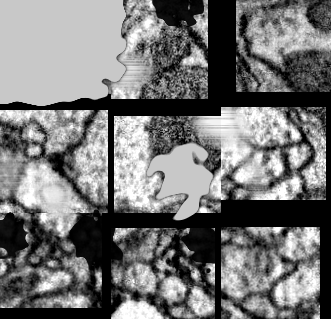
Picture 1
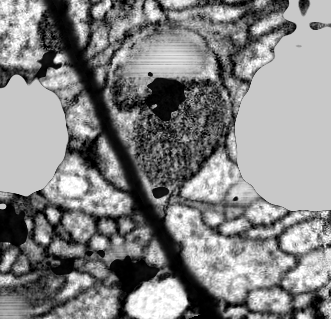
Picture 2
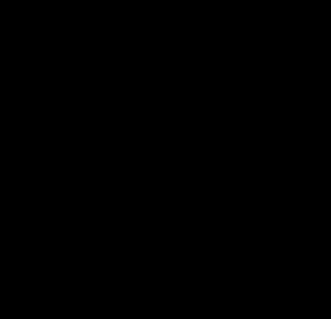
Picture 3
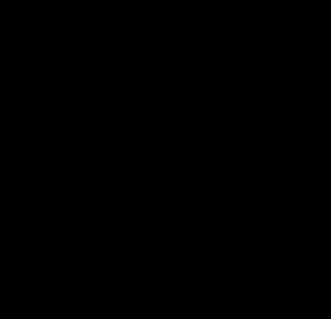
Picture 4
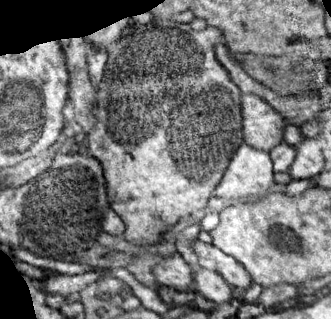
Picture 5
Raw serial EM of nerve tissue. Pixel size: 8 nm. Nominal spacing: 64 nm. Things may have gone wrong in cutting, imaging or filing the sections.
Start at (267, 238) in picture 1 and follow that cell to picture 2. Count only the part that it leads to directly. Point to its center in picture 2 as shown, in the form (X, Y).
(264, 214)

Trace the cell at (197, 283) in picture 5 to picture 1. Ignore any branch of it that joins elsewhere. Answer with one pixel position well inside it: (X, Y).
(174, 289)

